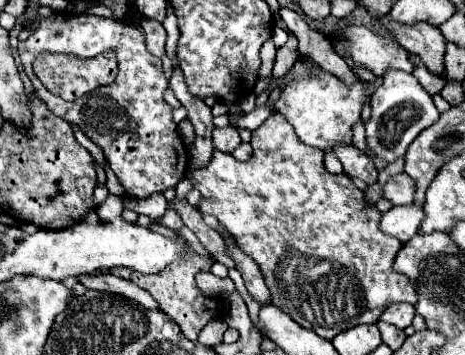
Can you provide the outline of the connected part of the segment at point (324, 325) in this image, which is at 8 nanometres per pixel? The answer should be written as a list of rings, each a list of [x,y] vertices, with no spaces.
[[[273,113],[253,131],[251,147],[253,155],[247,163],[213,151],[207,167],[191,171],[191,181],[203,195],[199,211],[215,215],[237,239],[239,249],[261,267],[273,295],[273,305],[281,307],[293,321],[323,339],[333,339],[341,331],[361,323],[377,323],[391,303],[405,301],[415,305],[417,295],[411,281],[391,269],[391,259],[397,257],[403,243],[381,235],[381,213],[375,205],[365,205],[363,191],[359,191],[347,175],[333,175],[323,167],[321,149],[299,141],[293,125],[281,113]]]

